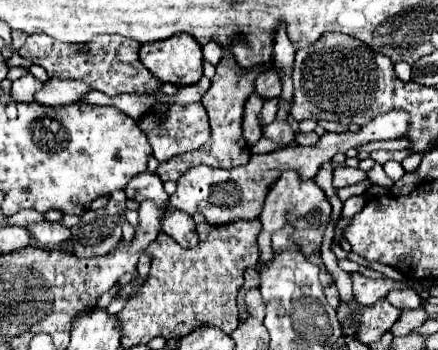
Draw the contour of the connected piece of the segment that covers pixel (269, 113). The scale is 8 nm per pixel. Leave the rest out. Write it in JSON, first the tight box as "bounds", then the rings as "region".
{"bounds":[258,100,278,128],"region":[[[266,100],[264,102],[264,108],[262,108],[260,118],[258,118],[260,124],[262,124],[262,128],[268,126],[268,124],[272,124],[272,120],[276,116],[276,108],[278,108],[278,100]]]}

